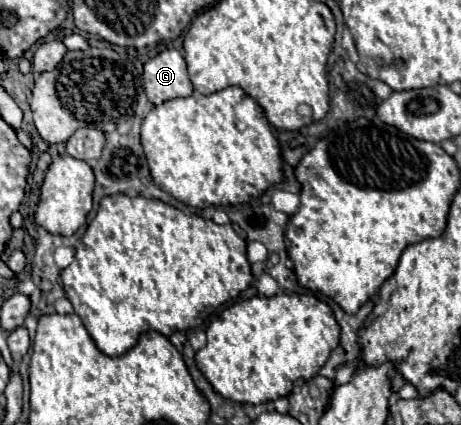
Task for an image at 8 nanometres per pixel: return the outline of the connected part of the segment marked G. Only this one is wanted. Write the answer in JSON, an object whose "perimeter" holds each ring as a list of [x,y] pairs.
{"perimeter":[[[168,48],[158,56],[150,58],[144,64],[142,78],[146,96],[154,106],[172,98],[192,96],[194,92],[194,86],[186,72],[186,62],[182,54],[174,48]]]}

